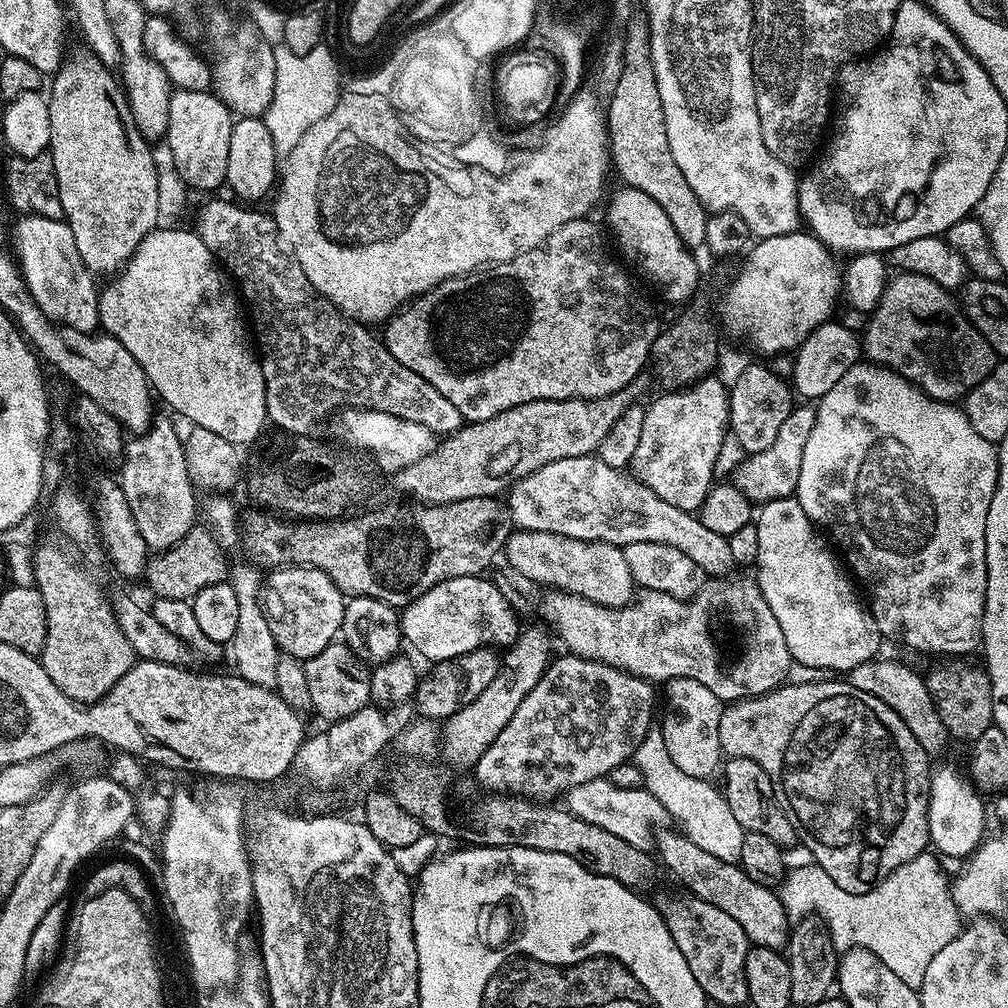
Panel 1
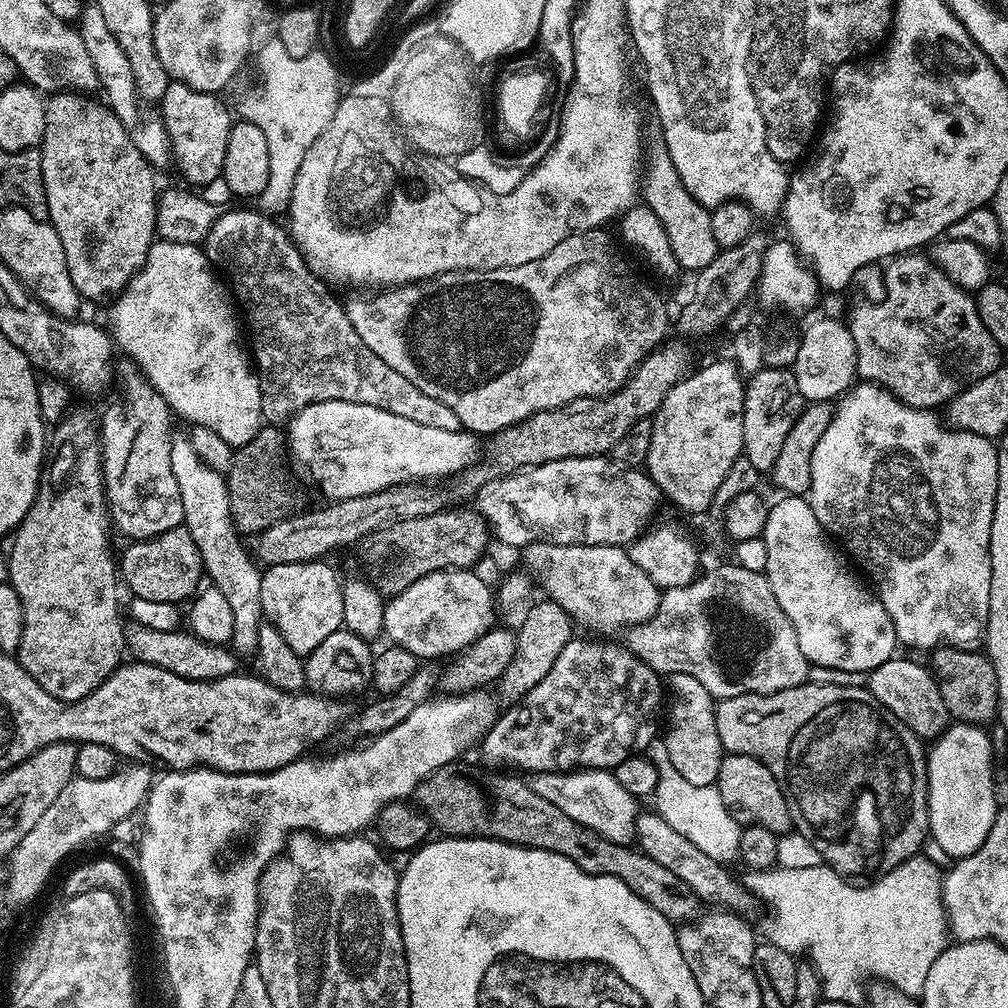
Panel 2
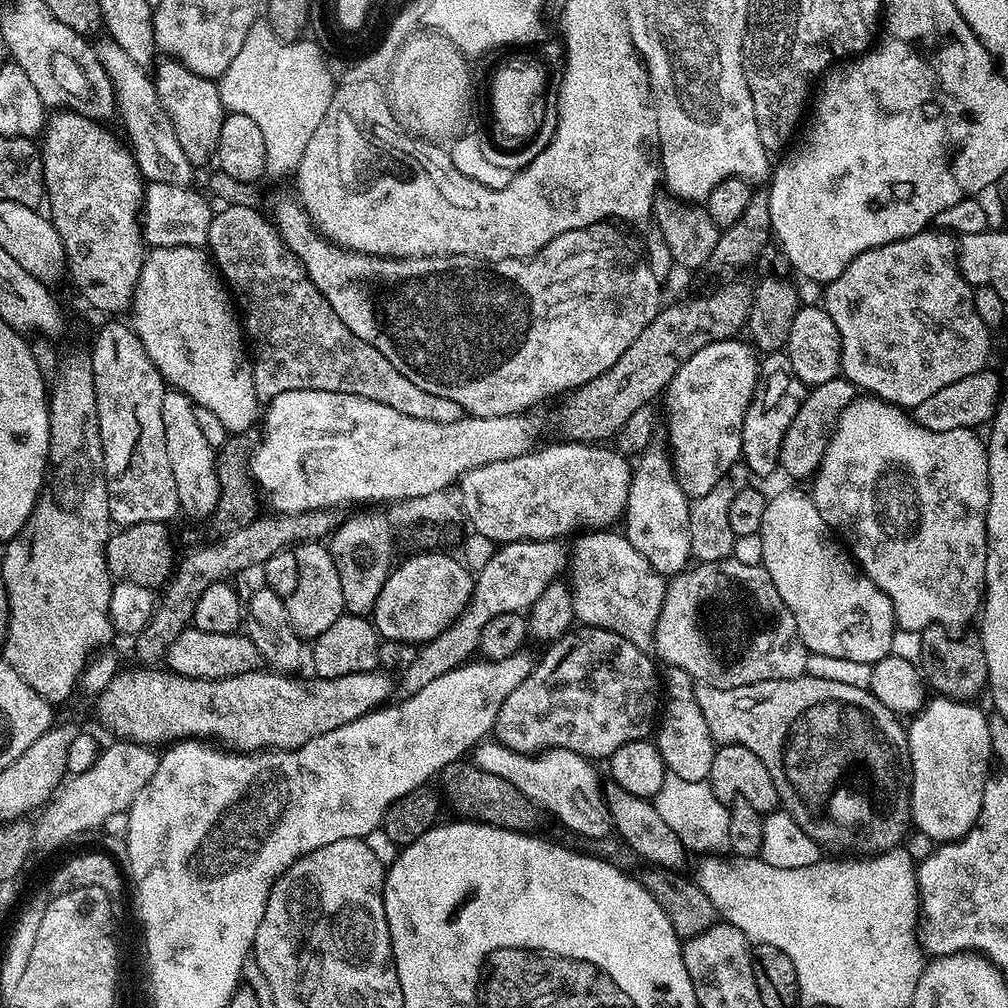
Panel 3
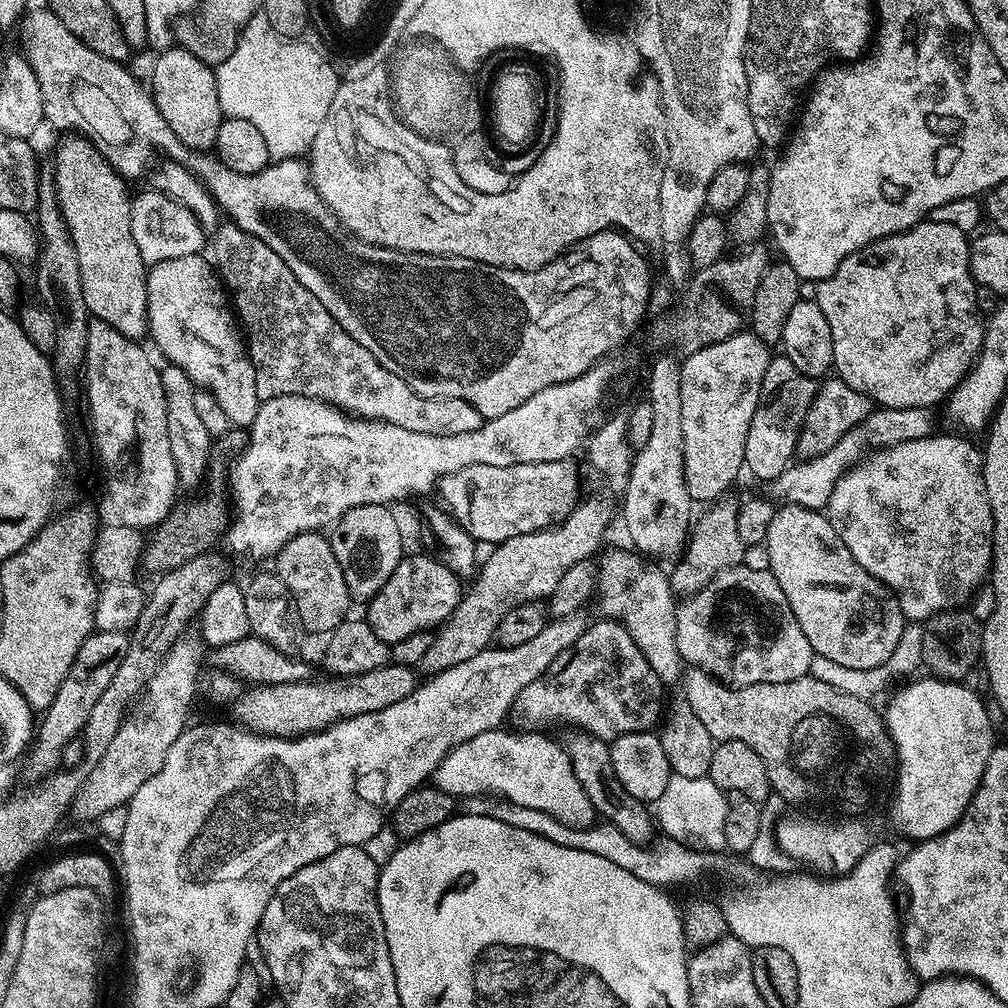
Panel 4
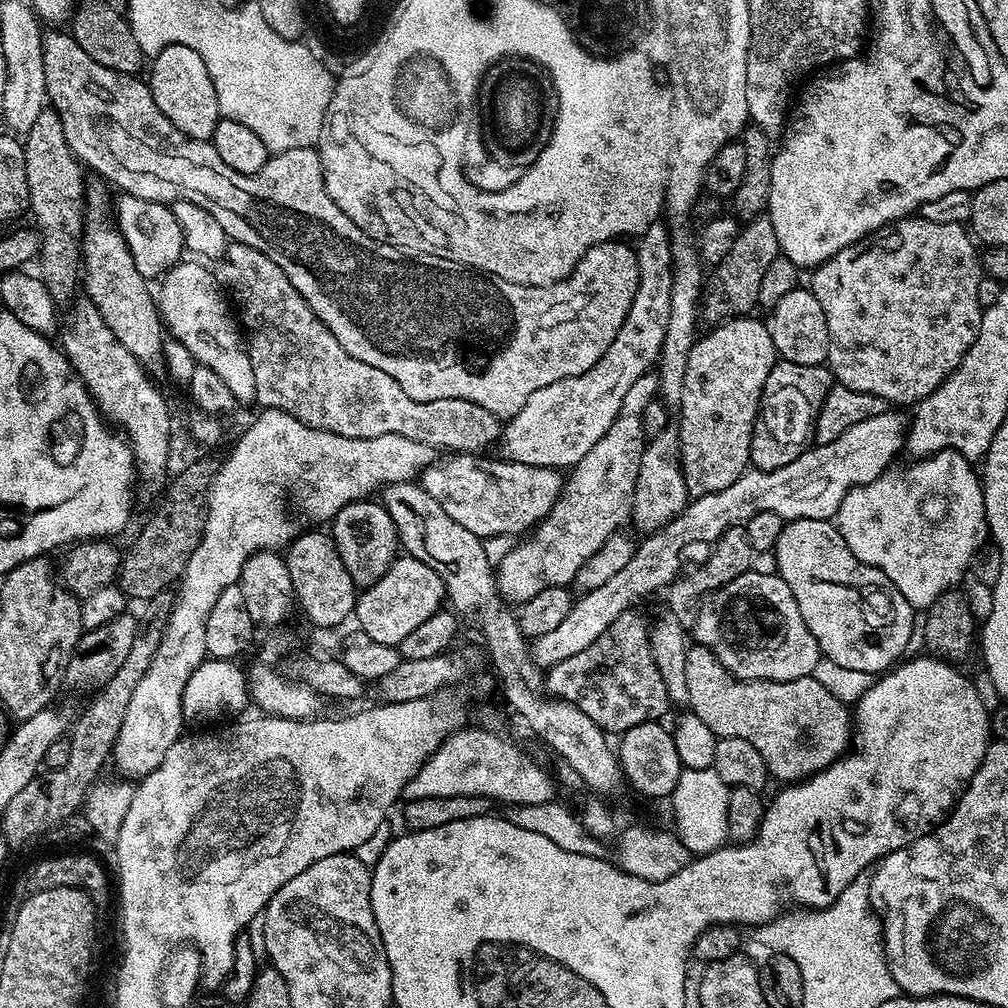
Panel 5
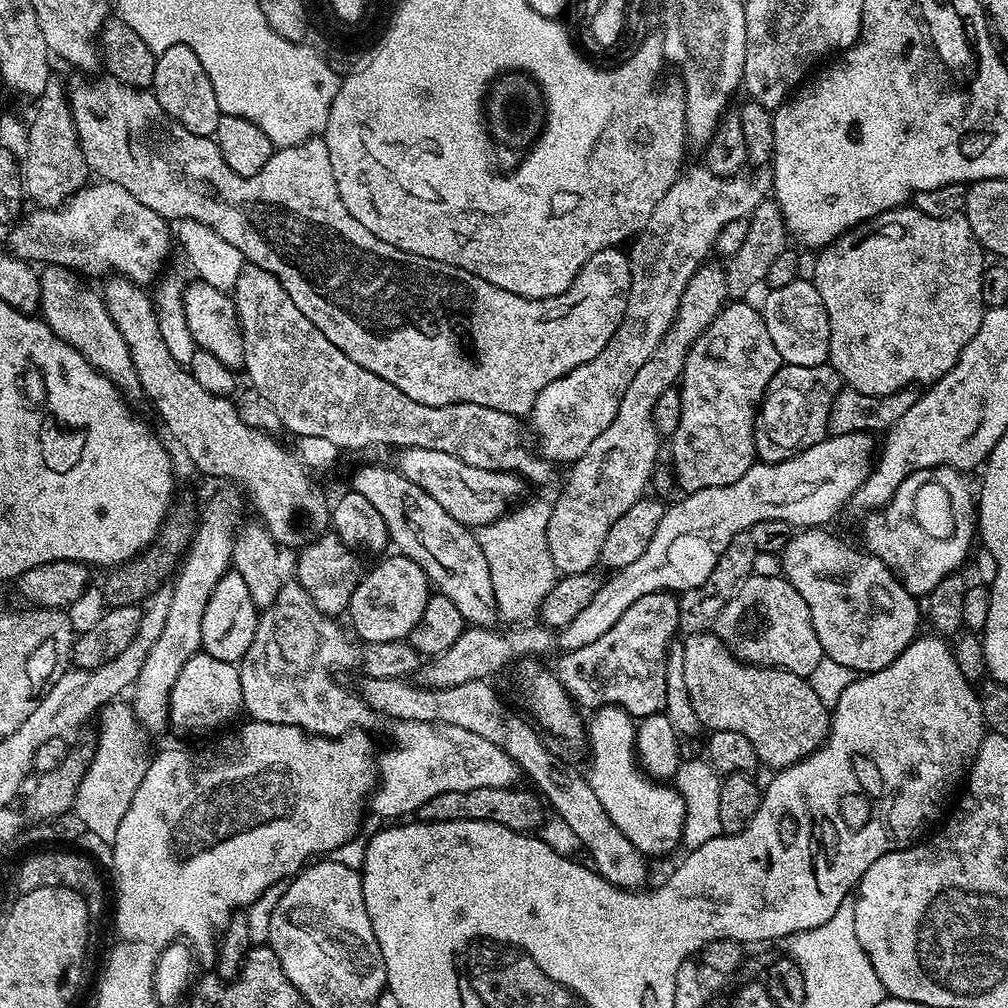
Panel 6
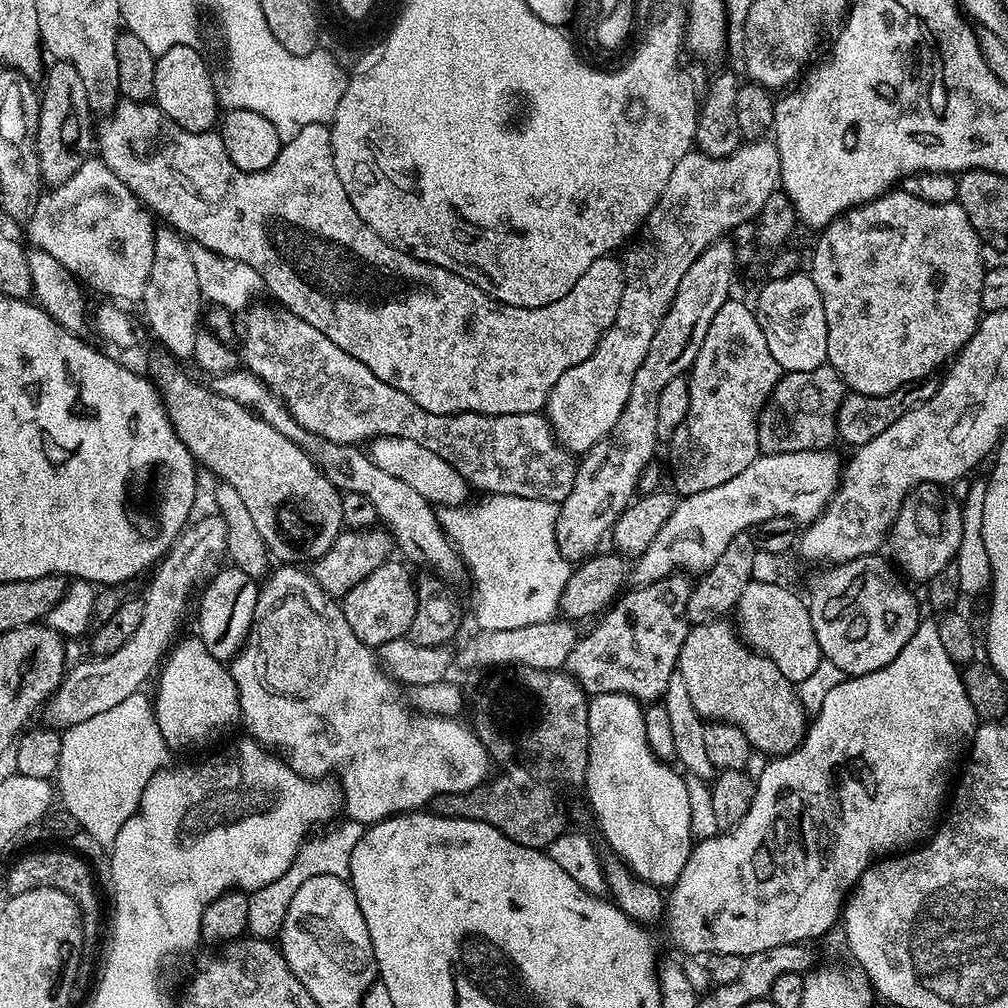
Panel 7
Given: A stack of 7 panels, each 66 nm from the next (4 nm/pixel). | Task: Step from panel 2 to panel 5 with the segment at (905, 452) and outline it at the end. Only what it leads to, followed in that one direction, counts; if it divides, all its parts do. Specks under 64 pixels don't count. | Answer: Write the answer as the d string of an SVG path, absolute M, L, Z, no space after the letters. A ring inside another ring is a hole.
M953 448L917 459L916 464L901 472L889 470L869 484L851 488L842 498L834 517L836 529L846 538L846 546L862 562L882 570L902 590L902 598L914 610L927 610L939 595L955 589L972 564L972 555L989 539L988 519L984 505L984 486L968 460Z

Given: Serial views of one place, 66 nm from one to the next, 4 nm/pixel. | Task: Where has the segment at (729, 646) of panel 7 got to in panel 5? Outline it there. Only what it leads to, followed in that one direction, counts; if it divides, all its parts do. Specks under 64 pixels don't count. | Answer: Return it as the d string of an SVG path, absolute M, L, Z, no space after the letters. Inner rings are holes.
M693 643L686 654L686 694L690 712L700 718L717 738L729 733L746 736L751 746L762 754L769 777L776 779L777 776L784 780L780 782L806 780L808 775L804 770L815 770L817 773L830 767L849 751L854 735L854 716L849 705L834 698L834 694L830 694L830 690L826 690L826 686L822 686L822 682L818 682L812 675L794 678L790 682L738 680L724 669L718 658L714 658L710 649L698 643Z

